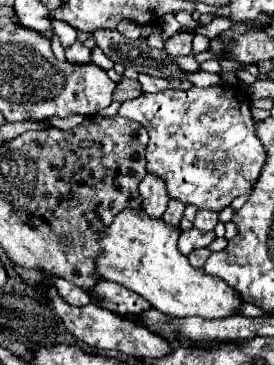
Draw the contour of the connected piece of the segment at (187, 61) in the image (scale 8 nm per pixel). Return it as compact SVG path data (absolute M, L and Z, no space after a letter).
M168 54L168 58L170 58L176 66L180 66L182 70L188 70L188 72L196 72L196 70L200 70L200 68L198 68L200 64L194 60L194 56L192 56L192 54L182 56L182 58L178 58L178 56L174 58L174 56L170 56L170 54Z

